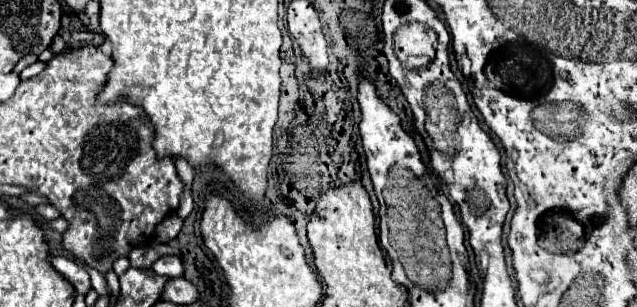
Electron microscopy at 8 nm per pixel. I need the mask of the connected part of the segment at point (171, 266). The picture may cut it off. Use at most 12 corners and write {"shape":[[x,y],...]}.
{"shape":[[160,256],[152,270],[160,276],[182,276],[182,258]]}

